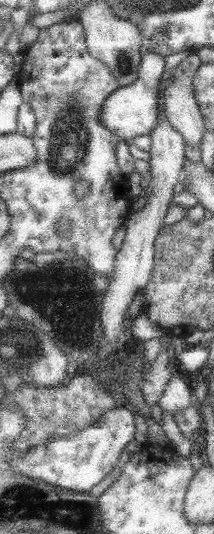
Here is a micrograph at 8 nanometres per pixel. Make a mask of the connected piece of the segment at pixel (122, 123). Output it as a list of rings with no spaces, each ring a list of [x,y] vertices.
[[[147,51],[140,67],[139,79],[136,83],[119,89],[107,99],[102,108],[101,122],[113,131],[113,134],[119,135],[125,141],[133,142],[143,135],[150,135],[160,123],[159,99],[161,99],[161,88],[165,83],[163,75],[166,70],[165,56],[157,51]]]

